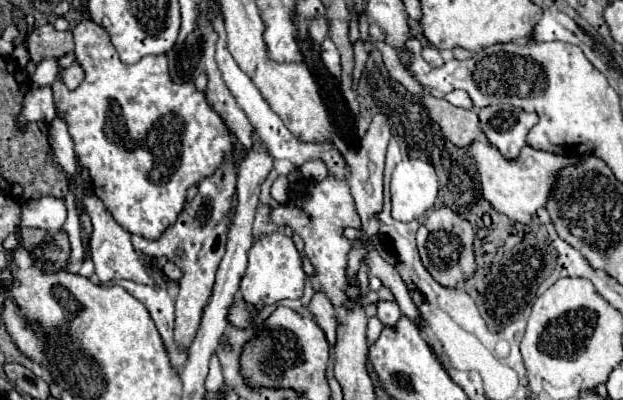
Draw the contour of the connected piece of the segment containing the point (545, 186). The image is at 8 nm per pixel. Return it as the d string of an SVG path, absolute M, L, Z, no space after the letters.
M474 140L466 148L466 156L478 170L484 198L494 206L494 210L522 224L528 224L532 216L536 214L536 210L542 208L544 202L548 200L548 194L554 186L554 172L560 170L560 166L568 166L576 162L576 158L558 156L558 154L550 154L544 150L534 150L532 146L526 146L518 160L508 162L506 158L502 158L502 154L494 146L482 140Z

